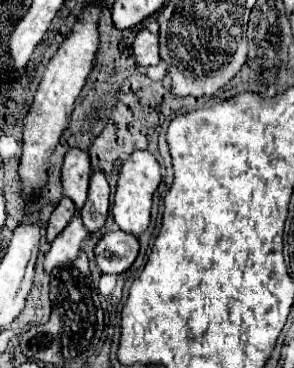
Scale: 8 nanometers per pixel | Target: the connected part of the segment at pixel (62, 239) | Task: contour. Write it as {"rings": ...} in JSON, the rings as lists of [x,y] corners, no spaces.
{"rings":[[[76,212],[74,218],[66,224],[66,228],[54,238],[54,242],[52,242],[52,246],[50,246],[50,252],[46,254],[46,262],[44,262],[46,274],[50,274],[52,268],[56,268],[56,266],[60,266],[60,264],[72,262],[72,260],[78,256],[80,244],[84,242],[86,236],[88,236],[88,230],[86,230],[86,226],[82,224],[80,214]]]}

